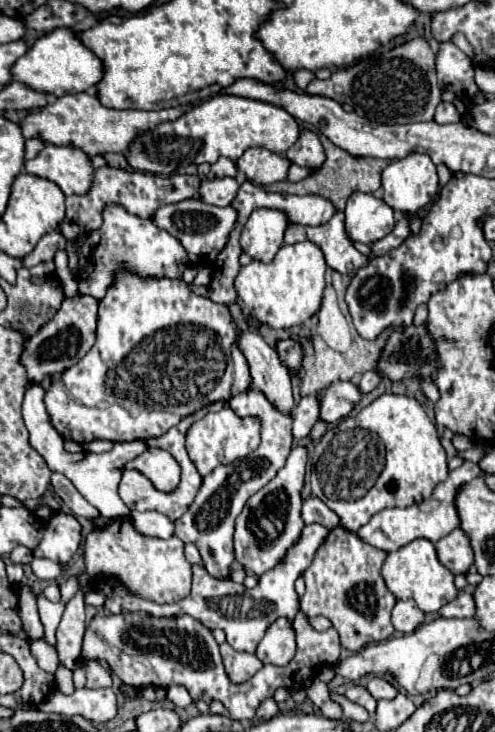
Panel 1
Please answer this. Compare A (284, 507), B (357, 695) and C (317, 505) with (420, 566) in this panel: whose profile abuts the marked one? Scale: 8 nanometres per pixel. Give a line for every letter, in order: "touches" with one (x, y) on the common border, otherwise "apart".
A: apart
B: apart
C: apart

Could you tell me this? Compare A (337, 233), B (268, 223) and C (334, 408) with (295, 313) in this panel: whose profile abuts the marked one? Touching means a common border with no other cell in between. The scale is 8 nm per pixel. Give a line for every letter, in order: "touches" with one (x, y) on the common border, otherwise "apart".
A: touches (316, 245)
B: touches (271, 259)
C: apart

